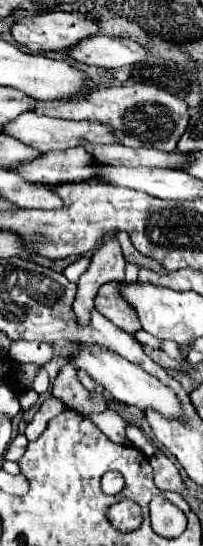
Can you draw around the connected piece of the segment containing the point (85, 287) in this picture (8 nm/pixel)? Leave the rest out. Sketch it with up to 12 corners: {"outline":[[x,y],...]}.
{"outline":[[105,237],[79,279],[75,315],[87,321],[97,289],[125,279],[117,237]]}

